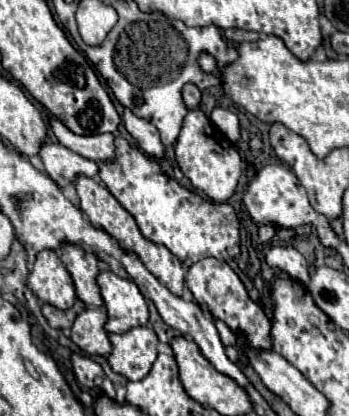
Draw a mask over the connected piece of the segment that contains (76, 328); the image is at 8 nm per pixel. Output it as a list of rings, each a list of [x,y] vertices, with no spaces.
[[[86,308],[82,314],[78,314],[76,322],[72,324],[72,342],[78,344],[78,348],[88,354],[100,354],[108,356],[112,352],[112,344],[108,340],[106,332],[108,314],[102,308]]]

